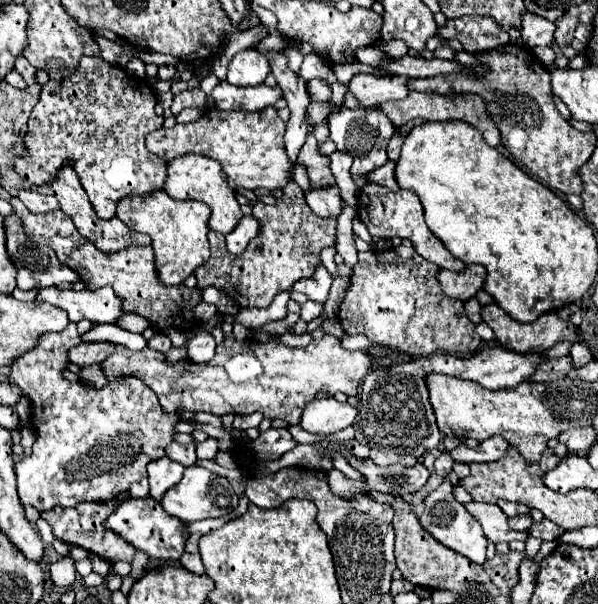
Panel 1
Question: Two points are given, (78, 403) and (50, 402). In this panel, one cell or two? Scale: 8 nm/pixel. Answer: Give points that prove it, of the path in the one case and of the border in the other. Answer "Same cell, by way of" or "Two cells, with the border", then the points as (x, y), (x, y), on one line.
Same cell, by way of (71, 399)

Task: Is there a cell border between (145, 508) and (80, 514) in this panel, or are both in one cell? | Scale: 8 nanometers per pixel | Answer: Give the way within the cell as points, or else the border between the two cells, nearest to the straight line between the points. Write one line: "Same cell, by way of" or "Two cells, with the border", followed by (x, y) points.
Two cells, with the border (132, 498), (121, 503), (107, 517), (106, 526), (107, 529), (118, 533), (128, 544), (135, 546), (136, 549)

